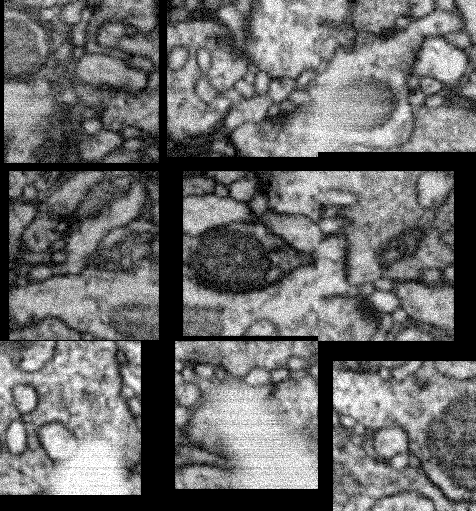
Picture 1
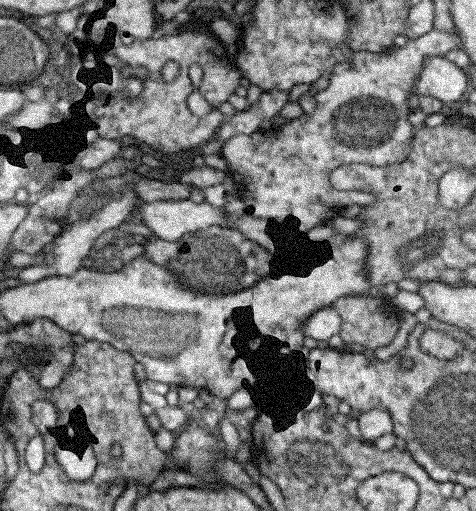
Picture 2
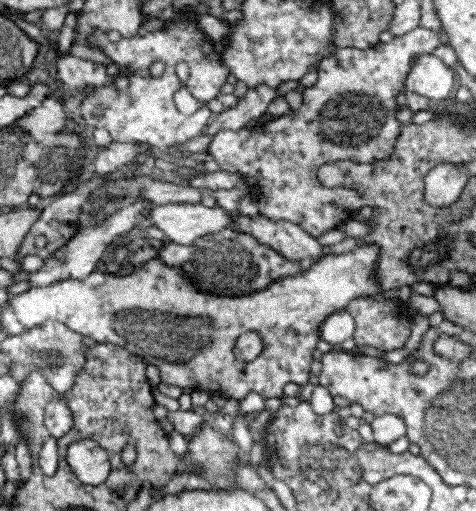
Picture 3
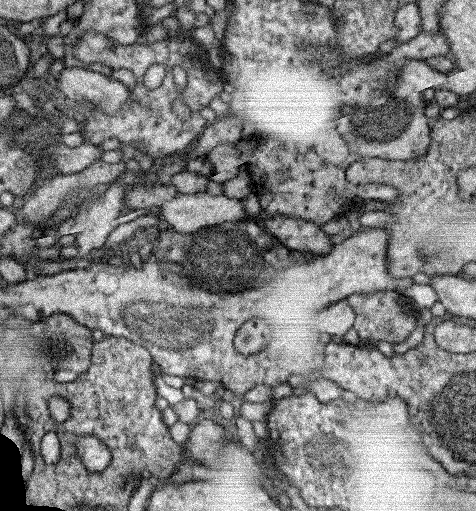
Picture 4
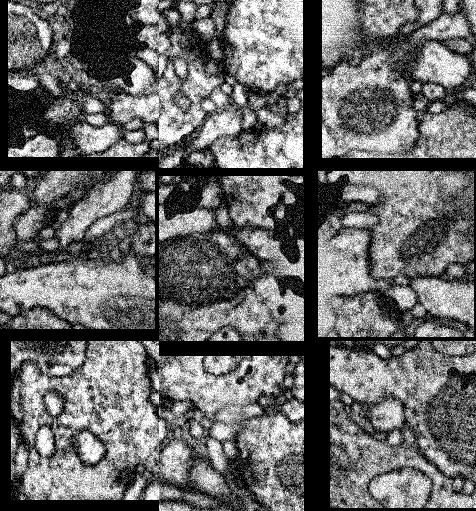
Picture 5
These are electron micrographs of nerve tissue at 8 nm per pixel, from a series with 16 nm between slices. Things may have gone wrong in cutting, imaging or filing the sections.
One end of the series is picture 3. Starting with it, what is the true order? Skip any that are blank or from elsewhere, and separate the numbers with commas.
3, 2, 1, 4, 5

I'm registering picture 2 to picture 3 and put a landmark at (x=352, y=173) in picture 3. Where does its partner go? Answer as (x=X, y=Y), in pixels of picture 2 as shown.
(x=365, y=176)

